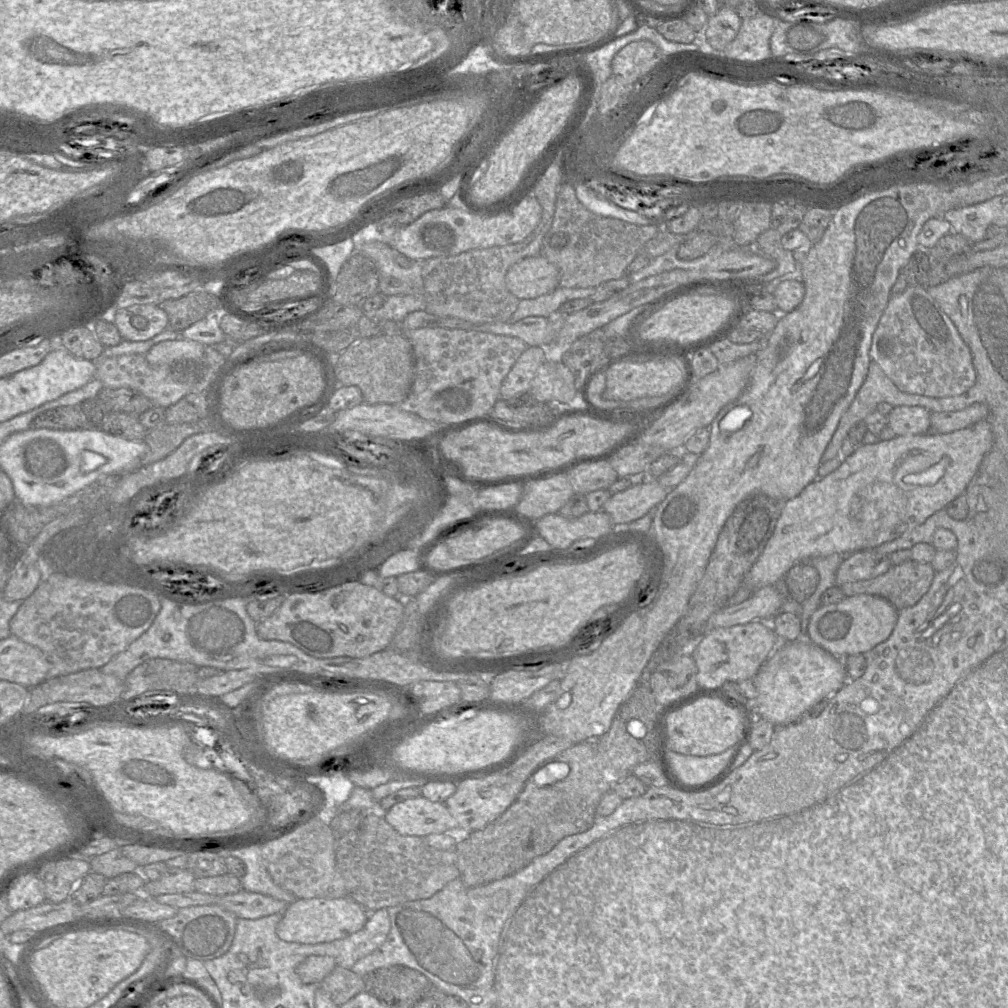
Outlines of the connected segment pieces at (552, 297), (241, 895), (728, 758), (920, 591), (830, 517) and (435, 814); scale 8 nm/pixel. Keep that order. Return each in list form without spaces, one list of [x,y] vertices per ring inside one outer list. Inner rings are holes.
[[[558,286],[548,294],[533,299],[521,299],[508,322],[515,323],[528,316],[554,318],[559,314],[562,304],[573,299],[588,298],[595,293],[595,290],[596,287],[568,288]]]
[[[241,890],[237,893],[216,896],[216,905],[232,912],[237,918],[258,919],[284,913],[288,904],[261,893]]]
[[[730,747],[710,756],[682,755],[667,750],[667,758],[679,779],[686,784],[701,784],[719,776],[735,757],[736,748]]]
[[[912,560],[892,567],[884,574],[869,580],[847,582],[840,586],[842,593],[848,596],[870,594],[882,597],[890,602],[896,610],[915,605],[929,590],[936,571],[931,564],[919,563]]]
[[[987,420],[949,433],[896,435],[891,440],[860,444],[835,471],[816,478],[796,497],[781,503],[773,534],[743,585],[756,591],[774,585],[795,564],[834,553],[872,550],[912,531],[965,493],[992,445]]]
[[[420,795],[393,805],[384,812],[386,822],[402,835],[425,837],[433,833],[443,833],[456,827],[456,820],[449,812],[445,803],[433,802]]]

